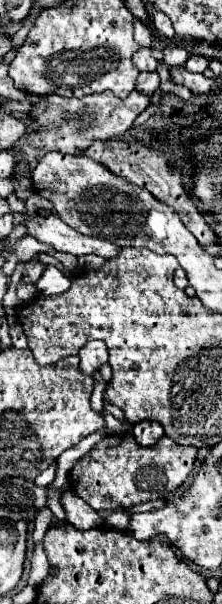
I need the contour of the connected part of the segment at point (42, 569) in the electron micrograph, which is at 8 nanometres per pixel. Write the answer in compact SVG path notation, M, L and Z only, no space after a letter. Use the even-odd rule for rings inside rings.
M39 542L33 552L28 584L38 587L49 573L49 563L42 542Z

